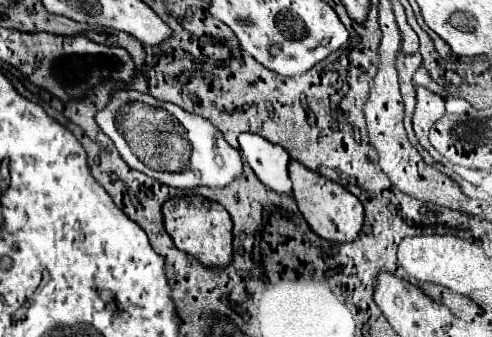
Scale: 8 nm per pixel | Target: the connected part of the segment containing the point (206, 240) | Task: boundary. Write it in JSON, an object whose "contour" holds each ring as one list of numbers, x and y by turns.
{"contour":[[177,197,163,205,165,231,175,241,175,247,195,257,209,269,225,269,233,261,233,225,229,213,215,205,215,201,203,201,203,197]]}

